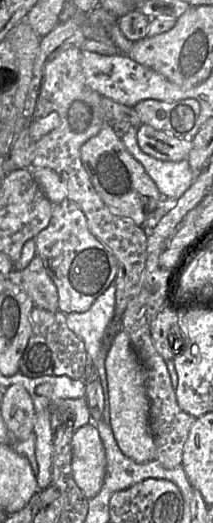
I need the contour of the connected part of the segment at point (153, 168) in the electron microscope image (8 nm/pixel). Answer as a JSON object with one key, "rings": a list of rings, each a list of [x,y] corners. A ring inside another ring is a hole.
{"rings":[[[134,126],[130,127],[121,140],[131,155],[143,165],[162,197],[177,200],[191,186],[196,173],[190,168],[187,158],[172,162],[144,153],[138,145],[137,128]]]}

